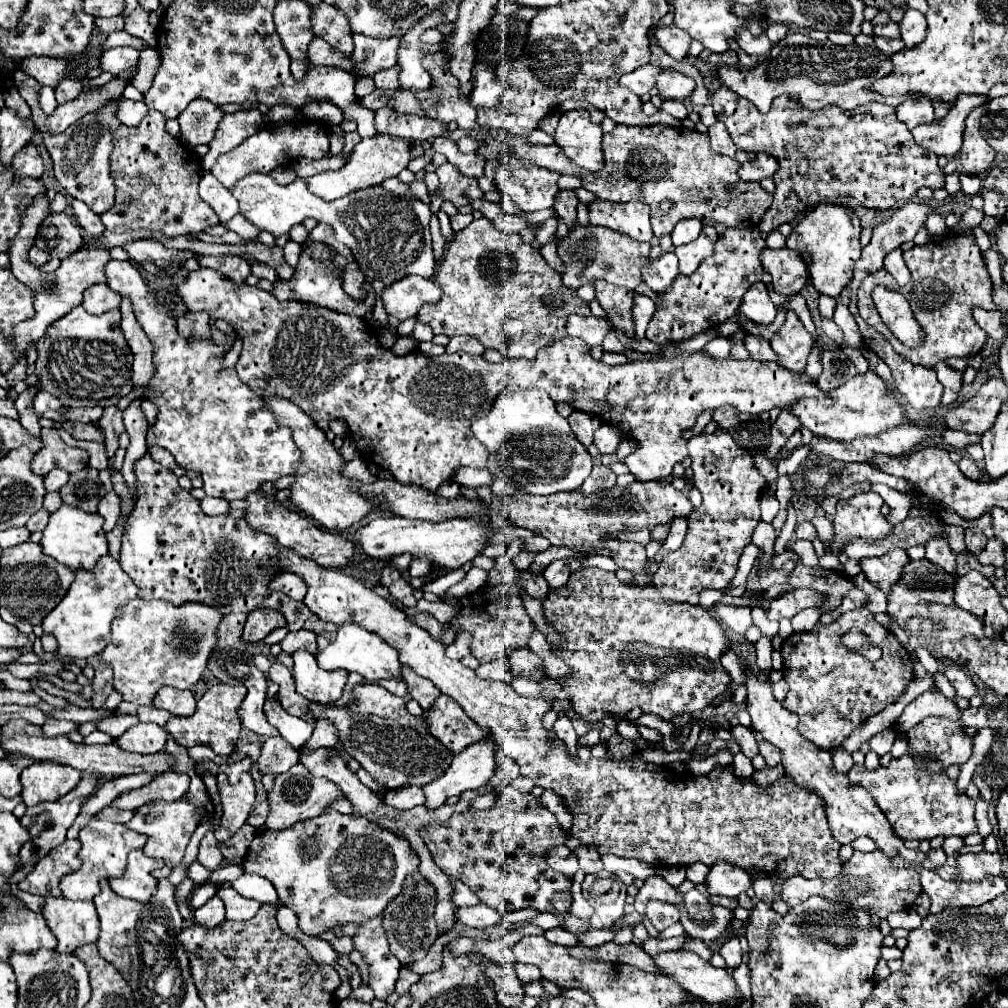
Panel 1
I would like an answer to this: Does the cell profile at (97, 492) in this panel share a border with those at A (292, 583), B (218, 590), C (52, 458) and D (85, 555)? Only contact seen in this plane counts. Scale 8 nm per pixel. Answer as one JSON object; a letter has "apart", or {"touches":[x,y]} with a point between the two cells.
{"A":"apart","B":"apart","C":{"touches":[79,469]},"D":{"touches":[79,508]}}

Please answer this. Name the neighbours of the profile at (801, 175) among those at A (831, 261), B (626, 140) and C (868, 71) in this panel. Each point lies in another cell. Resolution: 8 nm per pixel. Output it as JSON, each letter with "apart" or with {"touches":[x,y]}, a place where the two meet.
{"A":{"touches":[814,208]},"B":{"touches":[767,211]},"C":{"touches":[795,100]}}

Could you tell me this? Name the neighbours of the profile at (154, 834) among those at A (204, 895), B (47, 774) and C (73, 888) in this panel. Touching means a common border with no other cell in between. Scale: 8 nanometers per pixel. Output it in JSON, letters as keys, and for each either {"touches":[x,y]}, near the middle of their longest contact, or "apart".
{"A":"apart","B":"apart","C":{"touches":[140,833]}}

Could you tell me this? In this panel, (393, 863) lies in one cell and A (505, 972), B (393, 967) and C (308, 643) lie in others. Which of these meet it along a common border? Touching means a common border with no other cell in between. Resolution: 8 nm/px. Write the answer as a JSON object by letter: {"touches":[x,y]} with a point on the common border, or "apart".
{"A":"apart","B":{"touches":[370,918]},"C":"apart"}

